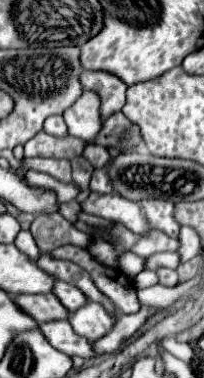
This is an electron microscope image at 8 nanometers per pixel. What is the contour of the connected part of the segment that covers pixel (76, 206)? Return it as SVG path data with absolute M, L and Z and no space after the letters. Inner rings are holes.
M73 200L73 202L65 202L65 204L61 204L59 212L61 212L63 218L67 218L69 222L75 224L75 222L79 220L79 214L83 212L83 208L81 208L81 204L79 204L77 200Z

